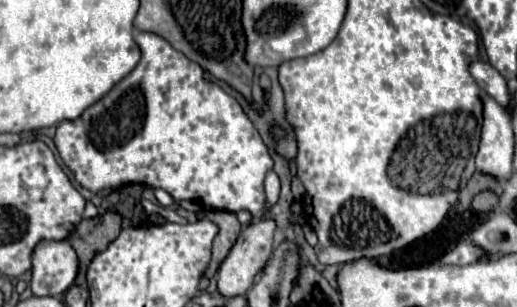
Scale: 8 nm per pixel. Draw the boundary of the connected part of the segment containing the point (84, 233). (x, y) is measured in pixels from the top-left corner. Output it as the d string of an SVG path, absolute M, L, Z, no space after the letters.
M106 213L102 217L90 219L90 221L80 221L80 225L76 227L76 233L72 233L72 237L68 237L70 245L74 247L74 251L78 253L78 261L80 261L80 273L76 277L76 285L78 287L88 287L86 285L86 271L92 263L92 259L104 251L122 231L122 219L118 213Z

